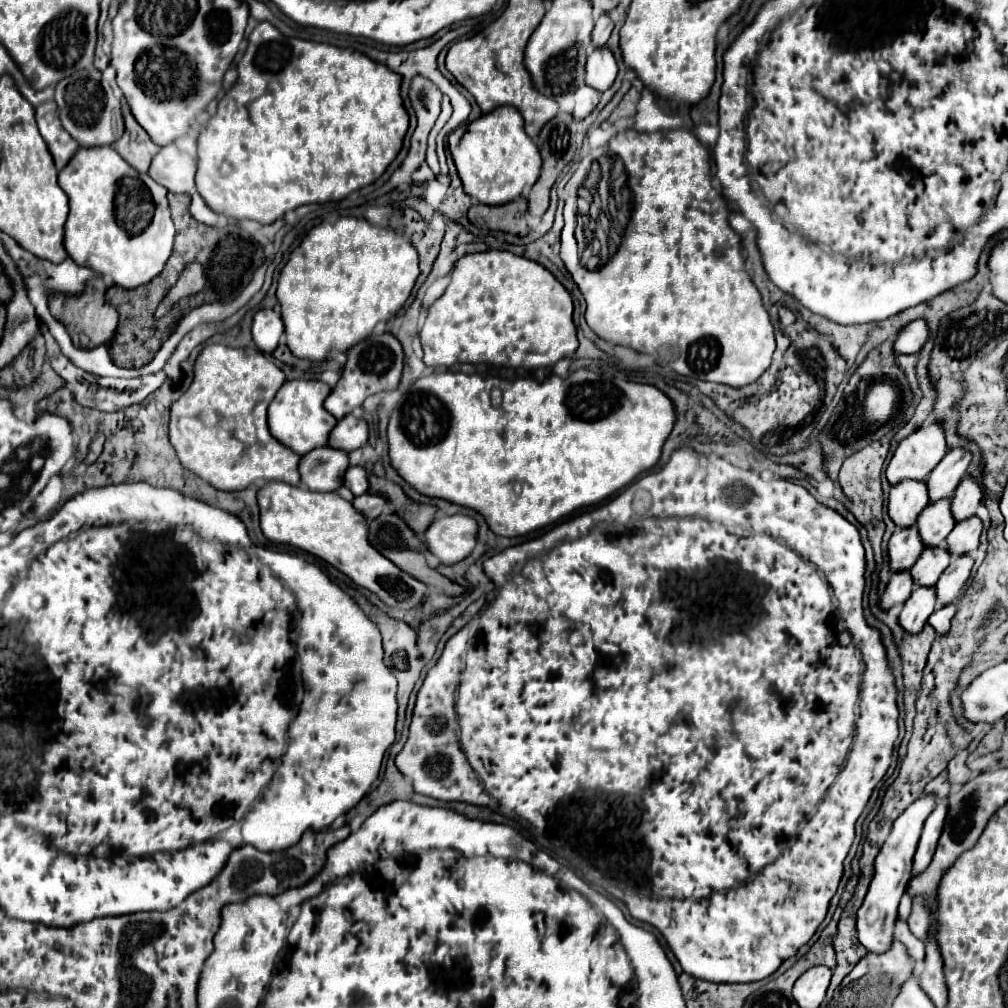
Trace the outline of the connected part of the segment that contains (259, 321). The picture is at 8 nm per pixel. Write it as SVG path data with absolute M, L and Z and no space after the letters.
M262 308L256 312L254 322L252 322L252 336L254 336L254 344L258 350L272 354L280 342L282 332L284 332L282 318L276 310Z

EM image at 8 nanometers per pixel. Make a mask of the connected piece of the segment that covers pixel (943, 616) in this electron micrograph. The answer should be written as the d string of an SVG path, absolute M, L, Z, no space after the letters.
M948 604L946 608L944 608L944 606L938 608L938 610L930 616L928 622L936 628L938 634L946 634L948 628L950 628L950 620L952 620L954 614L956 614L956 604Z

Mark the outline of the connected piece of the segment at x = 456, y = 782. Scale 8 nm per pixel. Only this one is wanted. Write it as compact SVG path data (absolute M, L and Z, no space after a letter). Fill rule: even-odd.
M680 448L680 450L676 450L672 454L672 458L668 460L668 464L662 470L642 476L640 480L636 480L634 484L621 492L615 500L613 498L593 510L556 524L545 534L533 540L505 549L503 552L486 559L483 568L486 575L492 579L494 590L473 619L458 634L454 634L446 642L446 648L444 648L442 656L438 658L436 666L426 674L426 680L424 680L424 684L422 684L422 688L418 692L418 698L416 698L416 708L414 708L408 740L406 740L404 748L402 748L402 752L396 756L398 770L404 776L412 778L414 792L418 792L422 796L430 796L430 798L444 800L444 802L468 802L468 804L482 804L482 806L490 806L490 798L494 796L500 802L500 806L516 812L524 820L528 820L536 828L536 836L538 836L536 842L538 844L552 850L554 856L566 858L572 868L582 870L586 882L590 882L590 884L594 882L596 886L602 886L608 894L612 894L614 898L622 900L634 920L642 920L642 922L652 924L654 928L658 928L660 934L666 938L670 950L674 952L676 960L680 962L680 966L682 966L682 970L686 974L692 974L694 978L704 978L708 982L760 982L760 980L768 978L770 974L774 974L786 958L794 956L800 946L808 944L808 940L814 936L814 932L822 924L822 920L824 920L824 916L828 912L828 904L830 904L832 896L836 894L838 882L840 882L842 872L844 872L842 862L848 856L848 850L850 850L850 846L854 842L856 820L860 818L860 814L862 814L862 810L864 810L864 806L866 806L866 802L870 798L870 792L876 788L876 784L884 778L886 770L890 768L892 754L894 754L896 747L895 742L899 735L897 723L899 710L896 704L898 690L896 690L894 680L892 680L894 668L888 664L886 646L882 644L880 630L866 624L864 608L862 608L862 596L864 596L864 584L866 584L864 582L866 558L864 558L864 546L860 542L858 528L854 524L850 524L844 516L840 516L836 510L820 504L800 484L794 484L790 480L762 480L758 474L740 470L740 468L736 468L736 466L724 462L724 460L716 460L710 466L700 468L694 458L684 458L682 448ZM756 534L766 534L764 536L764 546L760 546L760 542L756 542ZM718 562L740 562L740 566L744 566L744 570L748 570L748 574L756 574L756 578L760 578L760 582L764 582L764 598L760 598L760 602L758 602L758 596L748 598L748 596L740 596L740 592L732 592L734 588L740 588L740 580L736 580L738 576L730 576L726 572L722 572L720 576L708 576L708 566L712 566L710 574L718 574ZM580 798L582 798L582 804L590 804L590 806L576 806L576 802ZM784 852L790 854L790 860L794 860L794 864L774 864L776 858L780 858ZM592 866L602 874L592 874Z

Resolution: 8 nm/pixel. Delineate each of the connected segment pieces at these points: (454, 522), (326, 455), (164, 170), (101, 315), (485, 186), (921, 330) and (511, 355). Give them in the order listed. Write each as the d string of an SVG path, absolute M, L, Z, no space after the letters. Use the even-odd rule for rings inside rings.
M454 514L436 518L424 534L428 550L444 564L468 558L478 542L478 524L472 516Z
M330 446L310 450L300 460L302 482L314 492L334 492L342 486L348 470L348 454Z
M166 146L154 156L148 174L174 194L192 194L196 192L196 170L194 154L186 154L176 146Z
M94 278L86 284L86 290L80 296L66 296L66 298L62 294L52 294L50 296L50 312L58 322L62 322L66 326L66 330L68 330L68 334L70 334L76 348L92 350L100 344L110 344L112 338L116 336L118 312L116 312L114 306L106 304L104 294L106 294L104 280Z
M500 106L490 114L480 116L478 120L470 122L466 130L456 130L450 134L450 154L454 158L454 164L458 168L458 176L464 184L464 192L472 198L476 198L480 204L488 206L500 206L500 202L512 202L522 196L526 186L534 186L534 182L540 176L540 152L532 138L524 132L524 118L520 112L512 106Z
M914 320L900 330L898 340L894 342L896 354L916 354L930 338L930 328L926 320Z
M488 250L462 256L452 272L444 294L430 306L420 332L424 364L450 368L456 362L488 362L496 366L518 368L524 362L526 370L552 366L564 356L572 356L578 348L576 326L572 320L574 304L570 292L540 264L514 256L504 250Z

